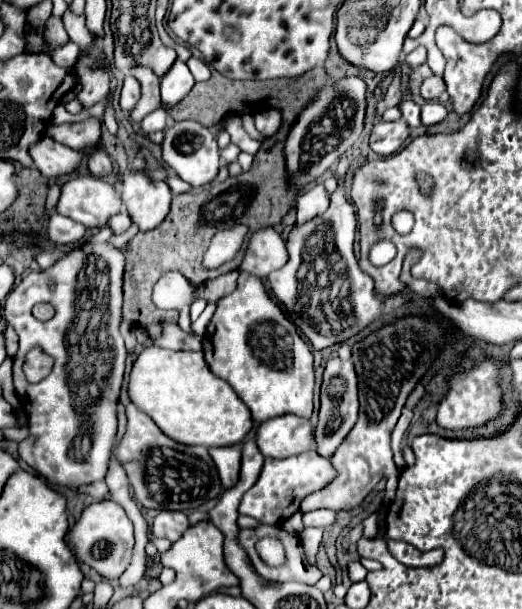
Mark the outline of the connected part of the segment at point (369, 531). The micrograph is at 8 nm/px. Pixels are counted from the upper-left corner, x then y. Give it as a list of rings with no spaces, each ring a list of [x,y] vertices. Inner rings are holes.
[[[381,508],[379,511],[375,512],[371,516],[369,516],[367,519],[363,521],[363,537],[365,538],[374,538],[378,531],[378,524],[377,520],[379,517],[379,514],[383,512],[383,509]]]

